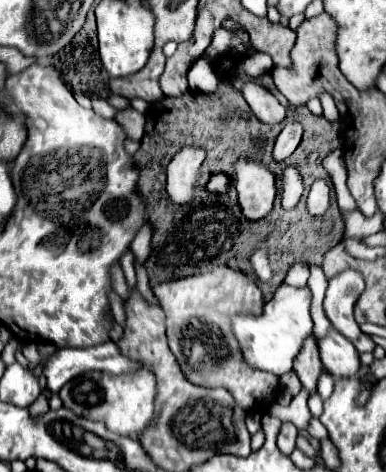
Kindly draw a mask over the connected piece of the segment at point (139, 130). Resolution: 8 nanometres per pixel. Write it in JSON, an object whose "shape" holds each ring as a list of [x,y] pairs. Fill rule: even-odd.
{"shape":[[[126,109],[126,111],[118,111],[114,121],[120,123],[120,127],[126,131],[128,139],[132,141],[140,141],[144,135],[144,115],[134,111],[134,109]]]}

